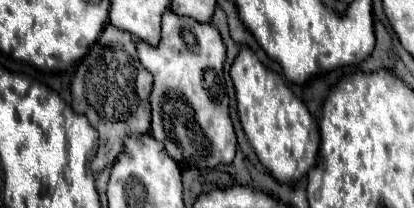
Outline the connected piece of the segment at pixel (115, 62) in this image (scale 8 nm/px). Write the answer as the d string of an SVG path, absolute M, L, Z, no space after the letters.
M106 24L104 32L94 42L88 56L78 64L72 78L72 108L76 114L84 114L100 134L100 148L92 162L94 174L118 160L126 136L146 134L150 130L152 76L142 68L136 54L128 52L136 52L134 38L128 32Z

